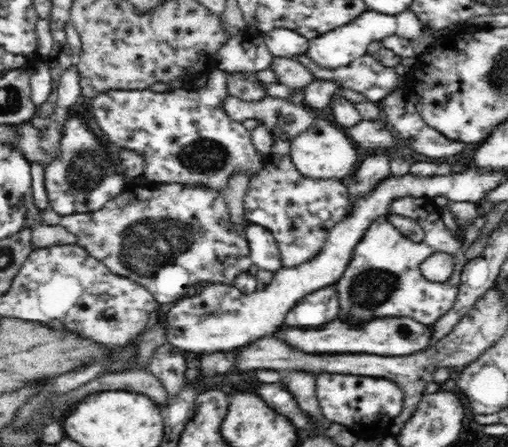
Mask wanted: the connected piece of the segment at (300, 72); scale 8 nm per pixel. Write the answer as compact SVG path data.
M273 56L270 69L276 74L276 79L280 84L298 92L305 89L315 79L314 75L297 59Z

